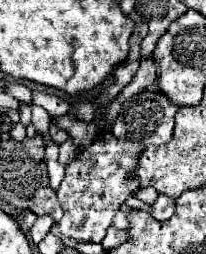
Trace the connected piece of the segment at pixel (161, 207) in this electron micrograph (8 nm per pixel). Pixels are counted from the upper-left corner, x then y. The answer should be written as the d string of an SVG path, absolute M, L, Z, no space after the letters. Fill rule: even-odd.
M159 195L159 199L151 205L151 209L153 209L151 215L157 221L167 221L175 213L175 201L173 199L167 199L167 195Z

